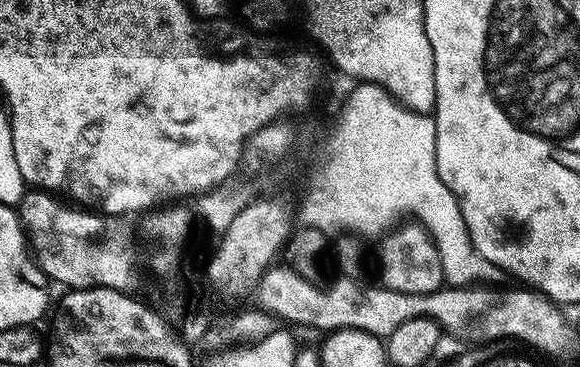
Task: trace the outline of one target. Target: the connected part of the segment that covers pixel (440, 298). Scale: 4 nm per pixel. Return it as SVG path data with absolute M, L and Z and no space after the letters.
M277 264L261 277L261 282L255 289L256 305L274 319L282 318L285 322L298 322L301 326L314 326L317 330L325 330L324 332L358 330L376 338L388 340L391 332L395 332L395 328L399 328L399 324L407 324L407 320L416 318L433 318L445 332L461 330L472 320L473 314L480 312L481 301L485 298L484 292L481 291L484 289L481 288L442 288L430 294L404 294L389 290L380 284L368 286L367 283L361 281L357 278L337 276L330 286L325 286L326 284L303 280L303 276L299 276L288 266Z

